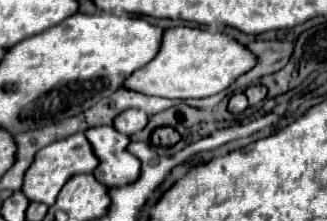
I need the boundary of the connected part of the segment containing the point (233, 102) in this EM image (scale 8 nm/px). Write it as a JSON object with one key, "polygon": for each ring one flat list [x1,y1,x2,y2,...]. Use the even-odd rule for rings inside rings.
{"polygon":[[236,93,230,99,230,103,228,103,228,111,230,113,242,113,246,107,248,107,248,101,246,101,246,95,244,93]]}

